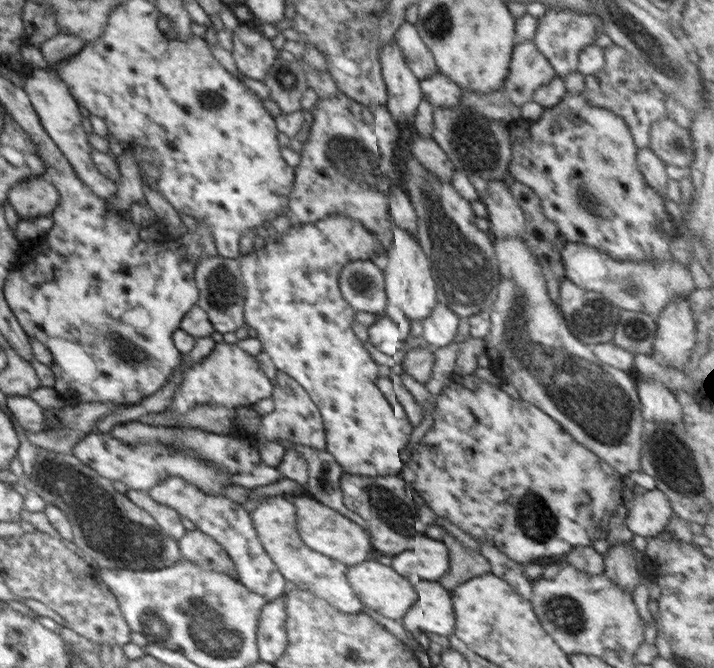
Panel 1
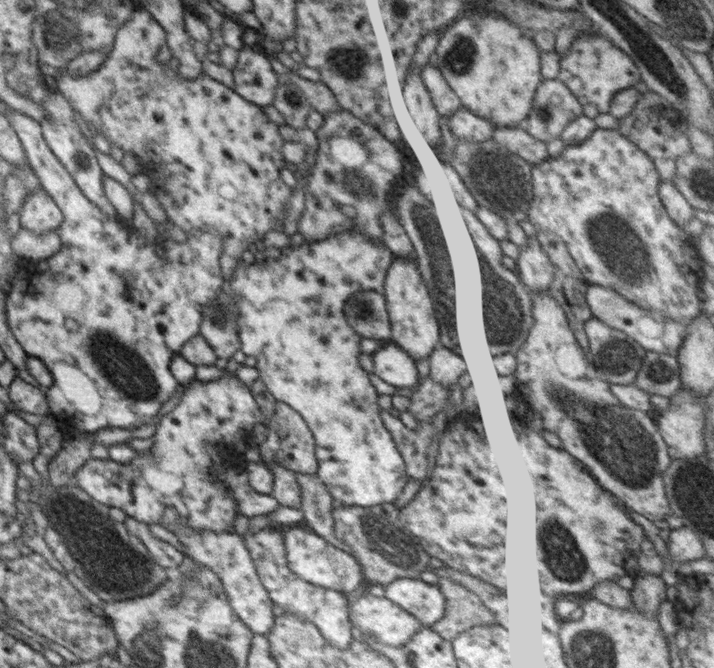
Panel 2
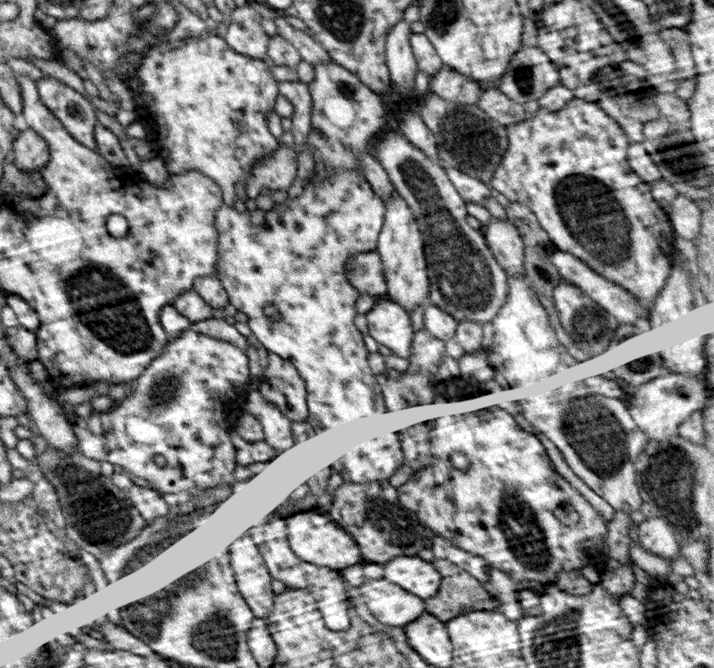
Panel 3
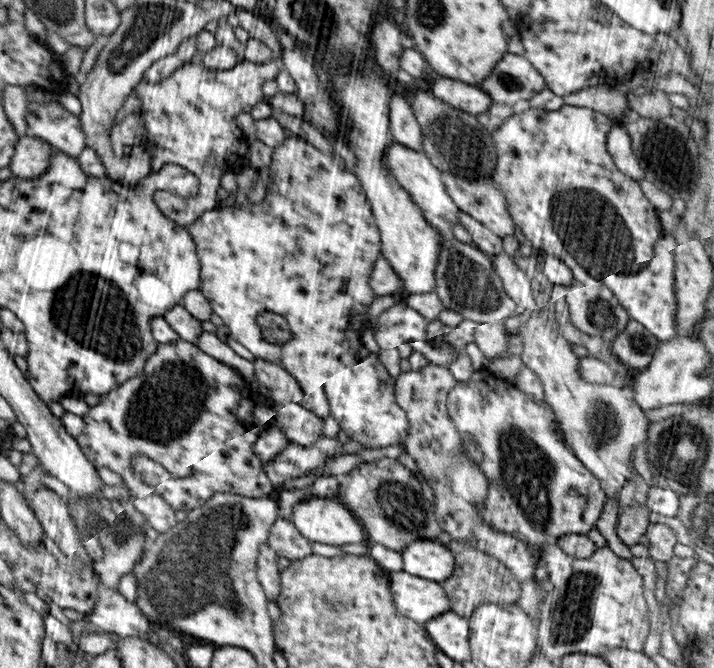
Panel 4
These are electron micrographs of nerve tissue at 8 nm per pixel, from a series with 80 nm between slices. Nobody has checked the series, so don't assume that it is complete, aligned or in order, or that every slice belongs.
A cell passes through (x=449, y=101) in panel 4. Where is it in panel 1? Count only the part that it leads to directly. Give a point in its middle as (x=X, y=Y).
(x=439, y=91)

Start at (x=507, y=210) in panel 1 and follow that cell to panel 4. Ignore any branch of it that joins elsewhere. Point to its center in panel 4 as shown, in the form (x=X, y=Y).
(x=517, y=285)

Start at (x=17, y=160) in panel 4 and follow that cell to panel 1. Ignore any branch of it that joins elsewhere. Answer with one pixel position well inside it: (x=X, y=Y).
(x=30, y=199)

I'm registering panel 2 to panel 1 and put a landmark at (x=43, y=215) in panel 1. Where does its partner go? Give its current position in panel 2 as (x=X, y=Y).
(x=50, y=239)

